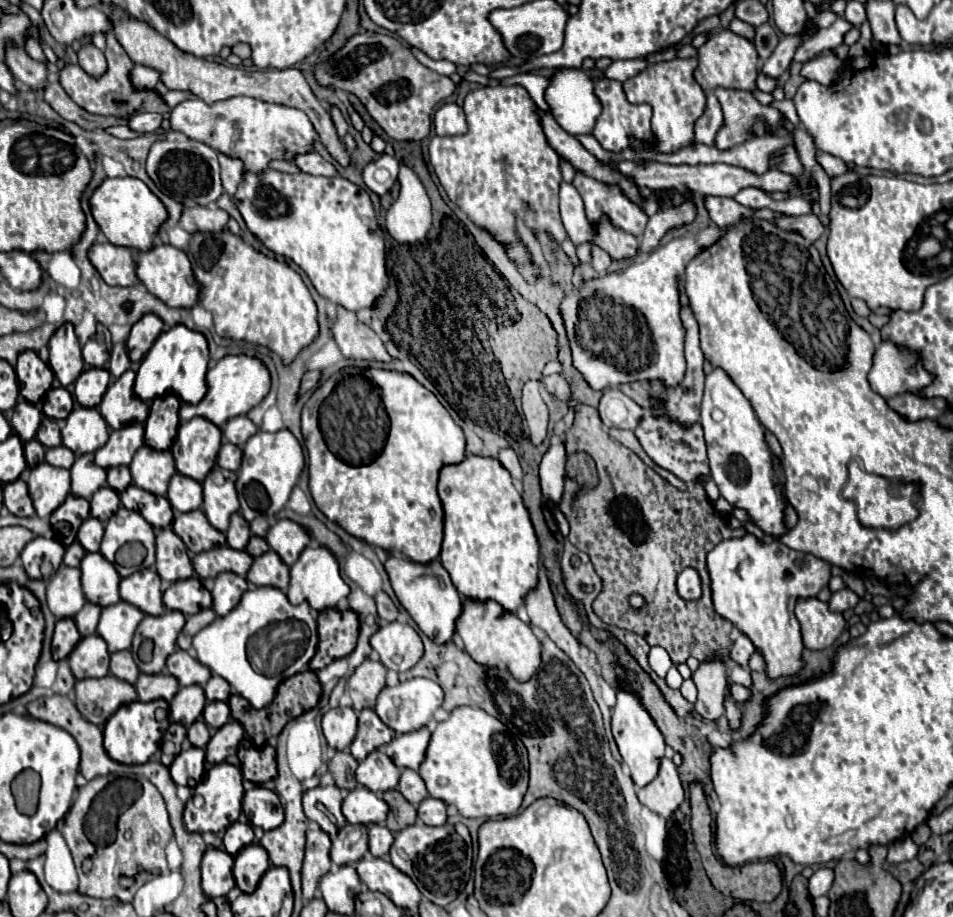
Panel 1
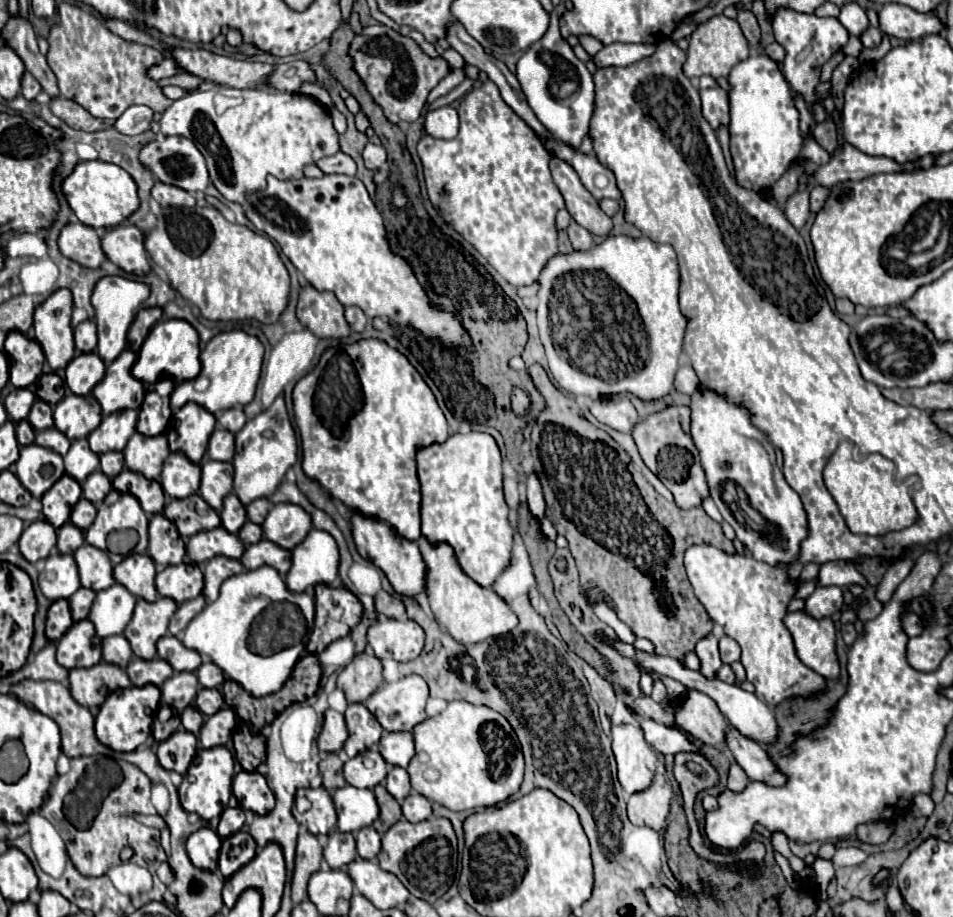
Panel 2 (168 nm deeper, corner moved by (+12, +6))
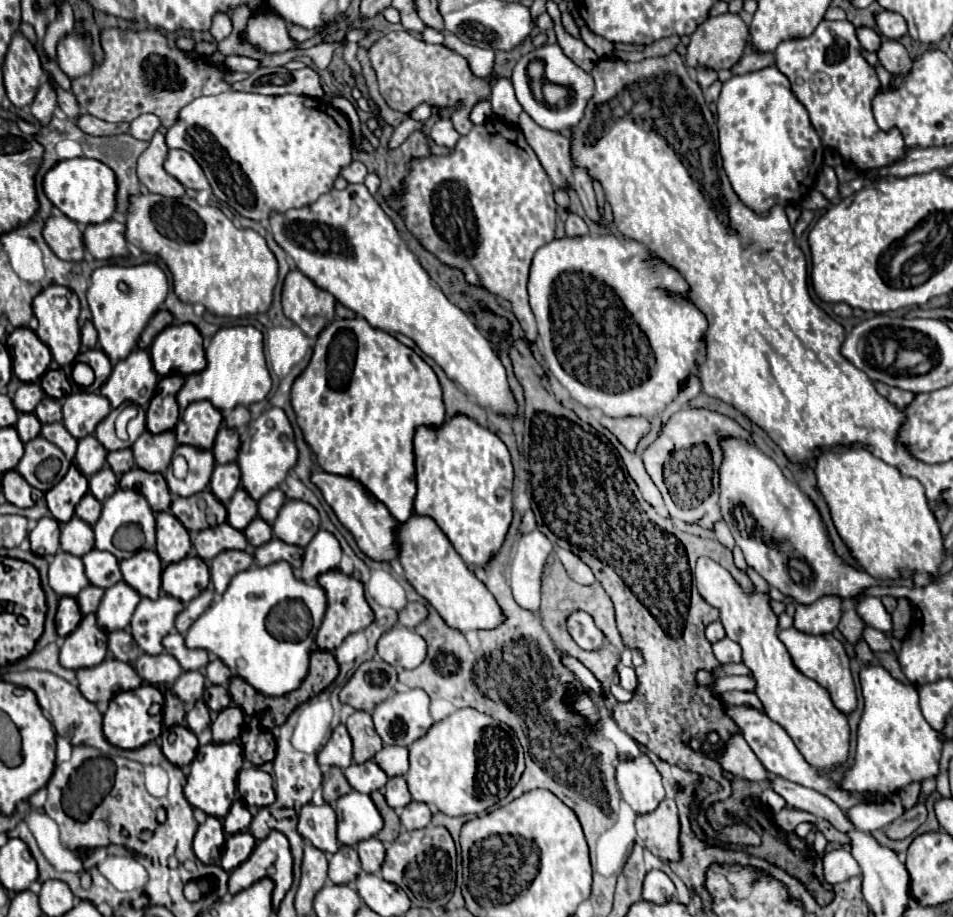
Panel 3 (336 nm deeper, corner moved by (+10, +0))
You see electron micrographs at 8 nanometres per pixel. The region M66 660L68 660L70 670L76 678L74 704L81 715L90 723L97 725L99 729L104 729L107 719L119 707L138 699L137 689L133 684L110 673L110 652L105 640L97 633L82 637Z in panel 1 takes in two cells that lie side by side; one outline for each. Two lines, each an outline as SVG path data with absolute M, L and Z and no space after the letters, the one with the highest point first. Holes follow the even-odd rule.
M97 633L82 637L66 660L76 680L110 674L110 652L105 640Z
M111 673L102 678L76 680L74 689L74 704L81 715L99 729L104 729L107 719L119 707L138 699L137 689L133 684Z

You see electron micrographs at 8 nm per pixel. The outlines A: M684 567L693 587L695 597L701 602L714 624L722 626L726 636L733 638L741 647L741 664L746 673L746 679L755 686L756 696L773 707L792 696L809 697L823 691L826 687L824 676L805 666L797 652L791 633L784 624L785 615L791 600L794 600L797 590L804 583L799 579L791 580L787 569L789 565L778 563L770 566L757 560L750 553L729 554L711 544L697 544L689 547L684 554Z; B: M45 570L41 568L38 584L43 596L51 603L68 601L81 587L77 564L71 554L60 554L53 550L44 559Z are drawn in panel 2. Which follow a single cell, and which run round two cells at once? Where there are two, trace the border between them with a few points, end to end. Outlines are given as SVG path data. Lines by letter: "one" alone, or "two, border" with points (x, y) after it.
A: one
B: one

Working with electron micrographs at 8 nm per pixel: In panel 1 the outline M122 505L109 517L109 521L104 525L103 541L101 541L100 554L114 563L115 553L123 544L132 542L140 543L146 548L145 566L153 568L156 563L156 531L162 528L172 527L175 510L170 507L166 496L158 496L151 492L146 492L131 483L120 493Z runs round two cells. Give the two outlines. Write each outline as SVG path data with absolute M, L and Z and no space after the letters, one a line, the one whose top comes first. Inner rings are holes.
M131 483L120 493L120 499L123 507L139 512L156 531L172 527L175 510L166 496L146 492Z
M122 505L109 517L104 525L100 554L114 563L115 553L123 544L140 543L146 548L145 566L153 568L156 563L156 530L137 511Z

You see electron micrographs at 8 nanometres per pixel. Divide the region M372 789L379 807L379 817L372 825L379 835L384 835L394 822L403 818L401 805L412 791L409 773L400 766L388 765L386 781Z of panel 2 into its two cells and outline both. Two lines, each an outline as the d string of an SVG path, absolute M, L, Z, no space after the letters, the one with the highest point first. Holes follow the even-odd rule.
M388 765L386 781L383 784L399 805L402 805L405 797L412 791L409 773L407 769L400 768L400 766Z
M378 784L372 789L379 807L379 817L374 820L372 825L379 832L379 835L384 835L385 831L389 830L394 822L403 818L401 805L389 794L384 784Z

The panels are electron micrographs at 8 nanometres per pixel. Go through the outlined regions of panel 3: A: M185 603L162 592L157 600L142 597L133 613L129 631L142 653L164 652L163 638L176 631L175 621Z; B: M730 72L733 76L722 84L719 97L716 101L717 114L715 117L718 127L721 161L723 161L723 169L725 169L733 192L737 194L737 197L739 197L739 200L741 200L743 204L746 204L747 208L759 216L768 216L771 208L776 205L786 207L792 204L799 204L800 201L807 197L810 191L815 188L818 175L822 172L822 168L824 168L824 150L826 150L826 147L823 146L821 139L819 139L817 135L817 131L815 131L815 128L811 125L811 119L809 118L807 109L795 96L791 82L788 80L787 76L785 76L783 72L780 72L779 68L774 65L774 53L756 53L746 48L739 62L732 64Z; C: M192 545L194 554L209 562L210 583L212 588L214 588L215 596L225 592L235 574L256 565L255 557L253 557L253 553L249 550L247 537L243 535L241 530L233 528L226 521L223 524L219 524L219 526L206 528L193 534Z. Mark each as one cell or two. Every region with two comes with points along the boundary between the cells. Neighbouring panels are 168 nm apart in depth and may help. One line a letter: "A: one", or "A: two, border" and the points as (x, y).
A: one
B: two, border (773, 65), (753, 71), (733, 75)
C: two, border (248, 549), (223, 549), (209, 562)

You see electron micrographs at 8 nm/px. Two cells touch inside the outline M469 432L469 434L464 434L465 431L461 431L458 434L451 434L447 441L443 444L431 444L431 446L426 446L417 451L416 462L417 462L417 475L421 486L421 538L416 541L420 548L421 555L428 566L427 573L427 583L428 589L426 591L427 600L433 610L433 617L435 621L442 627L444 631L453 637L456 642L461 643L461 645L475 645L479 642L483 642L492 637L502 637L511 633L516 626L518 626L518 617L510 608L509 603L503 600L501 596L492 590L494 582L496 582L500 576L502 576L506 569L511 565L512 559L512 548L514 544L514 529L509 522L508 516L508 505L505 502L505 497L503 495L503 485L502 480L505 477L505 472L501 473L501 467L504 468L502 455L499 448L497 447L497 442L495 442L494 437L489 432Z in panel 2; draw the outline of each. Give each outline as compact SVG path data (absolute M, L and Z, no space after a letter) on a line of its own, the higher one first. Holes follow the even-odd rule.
M461 431L458 434L451 434L447 441L443 444L431 444L431 446L426 446L417 451L416 462L417 462L417 475L421 486L421 533L425 537L429 544L437 547L438 545L445 544L451 546L454 551L454 557L457 559L458 566L463 569L463 572L471 580L477 582L477 585L488 589L492 588L494 582L496 582L500 576L502 576L506 569L511 565L512 559L512 548L514 544L514 529L509 522L508 516L508 505L505 502L505 497L503 495L503 485L502 480L505 477L505 472L501 473L501 467L504 468L502 455L499 448L497 447L497 442L495 442L494 437L489 432L469 432L469 434L464 434L465 431Z
M422 535L416 543L428 566L426 595L433 610L432 615L439 627L447 631L456 642L473 646L492 637L505 636L518 626L518 617L509 603L492 588L485 589L471 580L458 566L451 546L441 544L434 547Z

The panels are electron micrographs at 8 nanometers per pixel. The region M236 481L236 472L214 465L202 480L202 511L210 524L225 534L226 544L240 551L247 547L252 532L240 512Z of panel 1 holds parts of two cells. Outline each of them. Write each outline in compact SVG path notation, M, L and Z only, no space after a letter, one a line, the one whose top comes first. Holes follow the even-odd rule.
M214 465L208 476L202 480L202 511L206 519L220 532L226 532L230 519L240 511L236 490L237 473Z
M237 511L231 516L230 525L224 534L226 537L226 544L231 548L238 551L245 550L252 535L250 522L245 520L240 511Z

